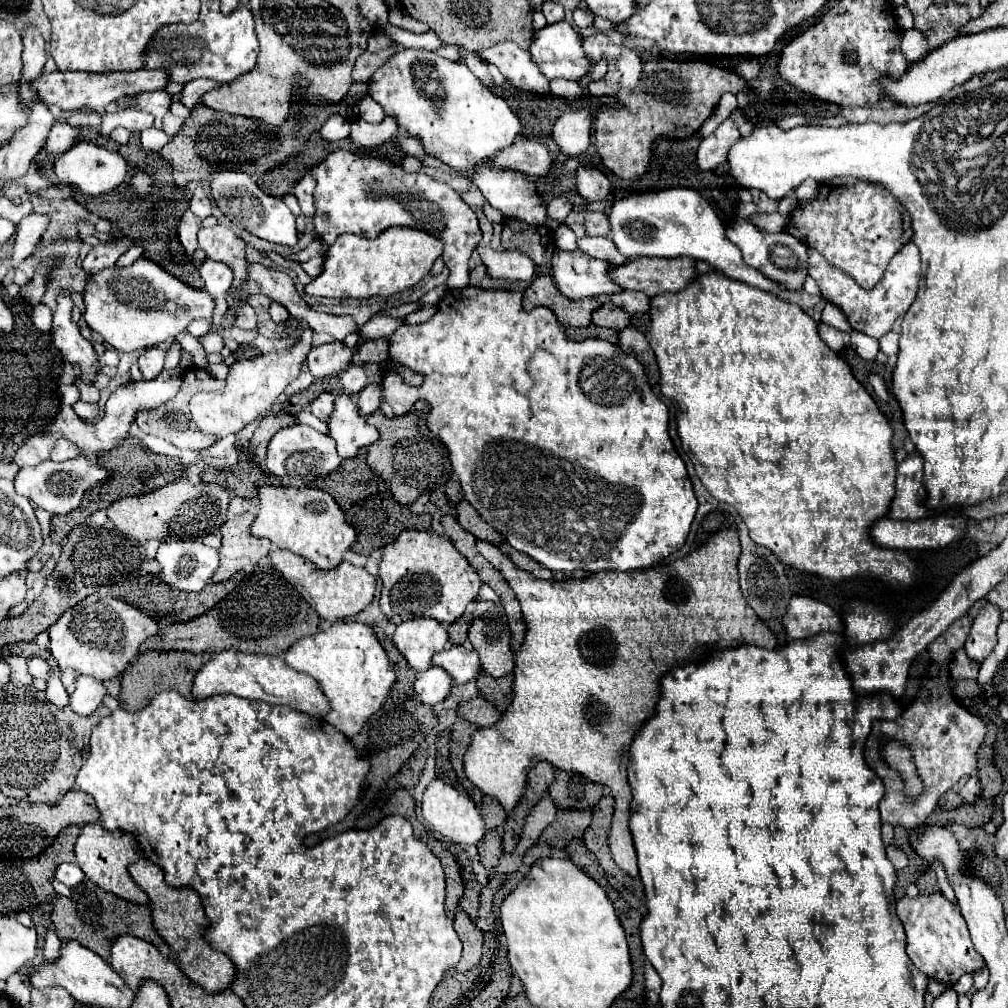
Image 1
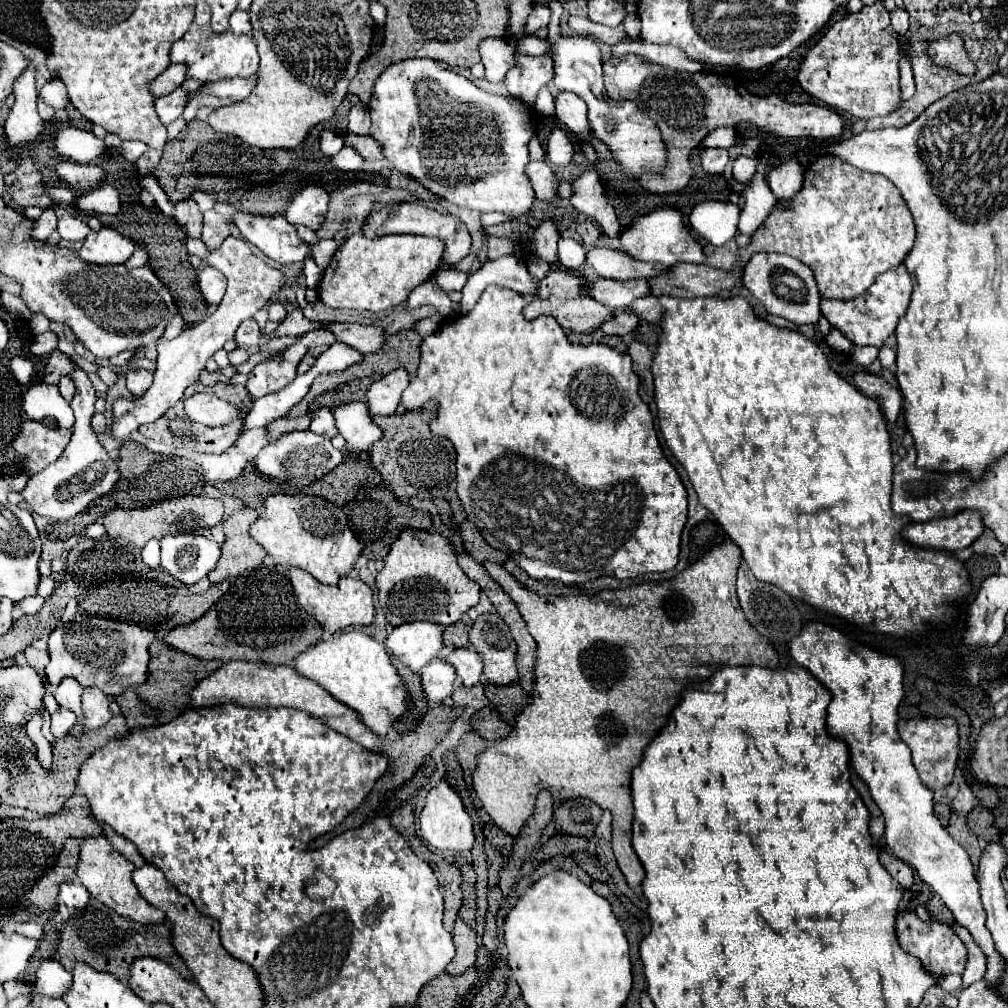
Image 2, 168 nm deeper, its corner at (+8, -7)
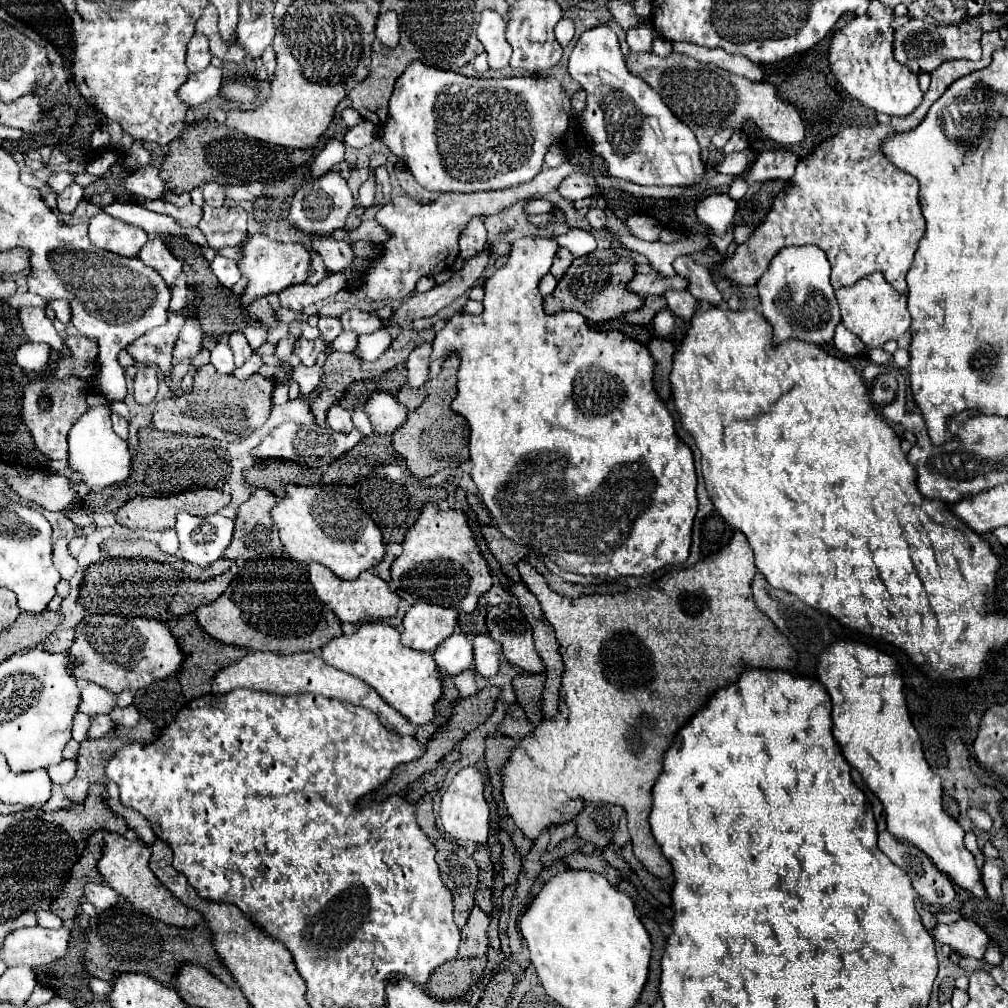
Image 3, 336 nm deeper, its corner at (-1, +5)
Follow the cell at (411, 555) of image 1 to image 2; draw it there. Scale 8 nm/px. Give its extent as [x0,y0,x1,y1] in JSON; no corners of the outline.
[377,530,479,626]

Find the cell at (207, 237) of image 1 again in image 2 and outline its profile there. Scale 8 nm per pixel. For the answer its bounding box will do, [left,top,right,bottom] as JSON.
[111,236,285,440]

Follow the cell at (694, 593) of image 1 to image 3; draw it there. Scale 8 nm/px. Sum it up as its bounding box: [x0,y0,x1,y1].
[502,531,796,878]

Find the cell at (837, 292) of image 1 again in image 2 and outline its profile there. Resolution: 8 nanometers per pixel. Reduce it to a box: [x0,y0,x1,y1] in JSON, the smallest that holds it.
[821,264,911,346]

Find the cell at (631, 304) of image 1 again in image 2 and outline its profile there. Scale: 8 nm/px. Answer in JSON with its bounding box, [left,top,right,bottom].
[631,296,663,322]

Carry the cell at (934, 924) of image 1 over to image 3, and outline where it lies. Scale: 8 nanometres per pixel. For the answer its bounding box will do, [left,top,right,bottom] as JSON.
[932,918,988,958]

